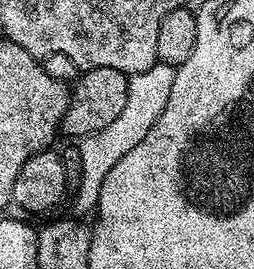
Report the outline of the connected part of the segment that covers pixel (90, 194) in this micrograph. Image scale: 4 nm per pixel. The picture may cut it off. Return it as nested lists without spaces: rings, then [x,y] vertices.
[[[160,63],[147,67],[147,71],[142,73],[132,74],[127,87],[127,103],[124,104],[119,119],[115,119],[108,127],[103,127],[103,131],[95,131],[91,135],[80,138],[83,171],[81,181],[75,187],[74,193],[77,194],[73,197],[73,205],[79,212],[92,214],[96,210],[103,179],[107,179],[111,167],[115,167],[115,163],[119,163],[119,159],[123,159],[127,151],[132,151],[138,143],[143,143],[147,131],[155,127],[155,119],[163,115],[167,107],[167,99],[171,99],[171,87],[175,84],[176,74],[177,70],[174,66]]]

